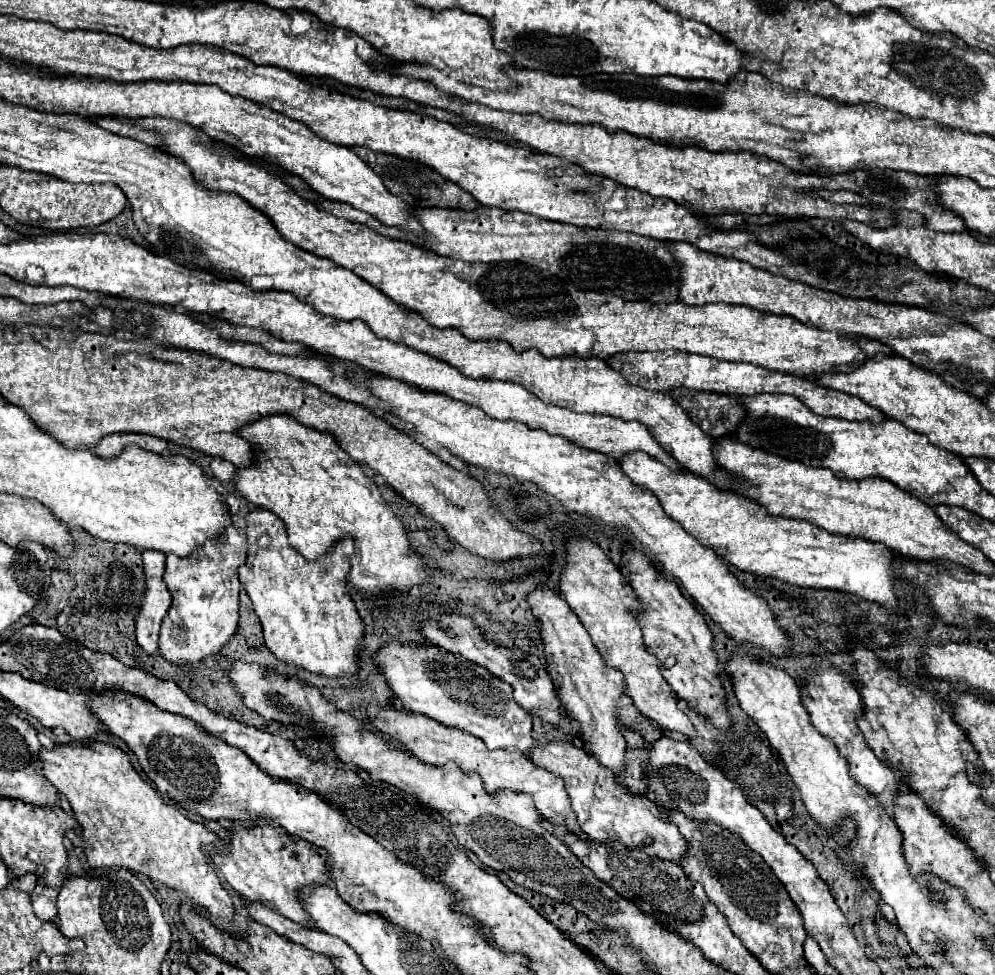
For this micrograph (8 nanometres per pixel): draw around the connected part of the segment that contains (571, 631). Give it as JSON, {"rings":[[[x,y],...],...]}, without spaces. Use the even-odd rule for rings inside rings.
{"rings":[[[542,586],[534,588],[528,596],[528,604],[532,614],[540,622],[540,634],[544,642],[544,652],[548,660],[548,674],[558,688],[560,700],[566,712],[580,722],[580,736],[586,740],[588,752],[612,772],[620,772],[624,768],[626,742],[620,734],[618,722],[618,698],[624,694],[624,676],[616,668],[608,666],[594,646],[590,634],[572,612],[572,608],[556,594],[552,588]]]}

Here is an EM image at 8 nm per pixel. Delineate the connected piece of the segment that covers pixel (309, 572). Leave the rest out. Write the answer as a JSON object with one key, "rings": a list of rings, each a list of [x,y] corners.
{"rings":[[[254,508],[246,514],[246,534],[248,534],[248,558],[240,566],[240,582],[246,592],[250,592],[250,600],[254,612],[258,614],[264,630],[264,642],[272,650],[272,654],[284,662],[292,662],[308,672],[324,674],[338,678],[342,674],[356,674],[358,660],[356,650],[362,642],[364,622],[360,620],[356,606],[346,588],[346,578],[350,572],[348,556],[354,552],[354,540],[344,536],[338,540],[330,552],[318,556],[316,560],[306,560],[298,550],[288,544],[286,528],[280,518],[268,510]]]}

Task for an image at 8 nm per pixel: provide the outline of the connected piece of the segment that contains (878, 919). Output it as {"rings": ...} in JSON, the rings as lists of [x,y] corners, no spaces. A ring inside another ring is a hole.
{"rings":[[[878,912],[874,916],[874,924],[876,924],[876,930],[878,930],[878,936],[880,936],[882,944],[896,944],[896,934],[898,934],[898,926],[896,924],[886,920],[882,916],[882,912]]]}

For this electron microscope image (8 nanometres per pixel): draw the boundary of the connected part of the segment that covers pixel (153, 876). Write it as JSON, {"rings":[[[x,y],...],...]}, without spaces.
{"rings":[[[92,742],[86,746],[56,744],[54,748],[40,748],[38,760],[42,762],[42,774],[48,778],[48,782],[68,798],[72,812],[78,824],[82,826],[82,850],[92,868],[126,868],[134,874],[144,874],[154,884],[164,884],[176,892],[182,892],[192,904],[208,908],[210,914],[222,920],[232,920],[232,900],[222,888],[220,878],[216,876],[216,868],[210,866],[210,860],[204,852],[208,848],[218,846],[220,838],[204,824],[192,822],[174,806],[164,804],[158,792],[134,770],[126,752],[106,742]]]}

